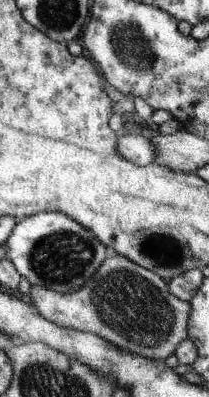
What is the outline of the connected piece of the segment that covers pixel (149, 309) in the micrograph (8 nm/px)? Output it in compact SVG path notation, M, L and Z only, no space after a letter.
M112 254L110 258L105 259L105 263L93 274L92 280L84 288L76 290L72 294L60 294L42 288L42 286L32 286L30 288L30 297L36 310L48 320L58 326L75 329L78 332L90 332L100 338L110 342L115 347L124 351L132 352L144 358L164 361L169 358L180 342L189 339L188 322L192 306L190 303L184 303L168 292L166 282L160 275L153 271L132 262L126 256Z

